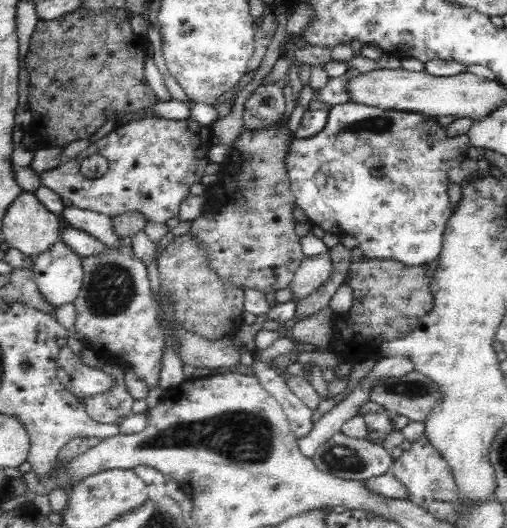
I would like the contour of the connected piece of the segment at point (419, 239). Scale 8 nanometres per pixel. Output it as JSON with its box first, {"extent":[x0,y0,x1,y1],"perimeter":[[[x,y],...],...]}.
{"extent":[284,103,470,266],"perimeter":[[[340,103],[332,106],[328,111],[328,119],[324,127],[312,135],[312,137],[298,139],[292,141],[289,146],[288,155],[284,157],[284,165],[286,165],[291,182],[292,193],[296,198],[296,205],[302,209],[304,213],[316,225],[324,230],[332,230],[334,234],[339,236],[352,235],[358,246],[363,250],[363,255],[368,259],[376,260],[396,260],[408,266],[427,264],[439,257],[442,249],[442,241],[444,241],[444,231],[449,217],[452,215],[452,206],[450,205],[450,197],[448,196],[449,187],[449,171],[453,168],[461,167],[466,161],[468,151],[470,151],[470,134],[468,132],[448,134],[448,127],[442,126],[437,121],[437,117],[429,116],[422,113],[400,112],[390,109],[372,108],[371,106],[359,105],[356,103]]]}

